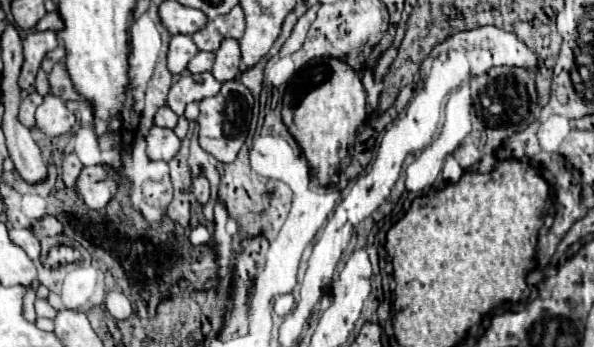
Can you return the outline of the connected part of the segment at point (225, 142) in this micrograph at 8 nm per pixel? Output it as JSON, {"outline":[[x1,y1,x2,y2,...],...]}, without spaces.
{"outline":[[228,81,222,83,222,93,214,97,206,97,200,101,200,117,198,117,198,127,200,127,200,147,214,155,222,163,232,163,240,151,240,147,246,141,250,121,252,121,252,93,240,83,240,81]]}

